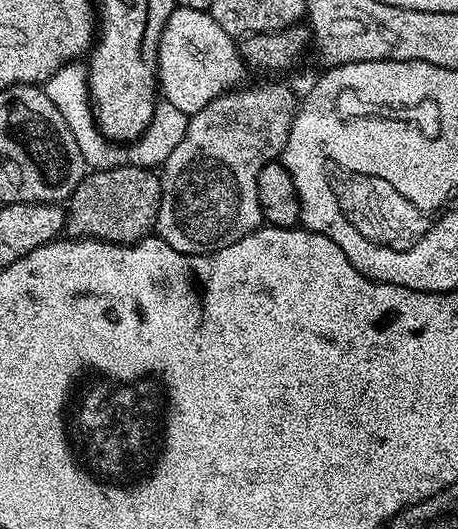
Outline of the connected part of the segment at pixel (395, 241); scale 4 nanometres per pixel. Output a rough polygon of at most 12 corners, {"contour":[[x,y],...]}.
{"contour":[[327,160],[340,210],[371,243],[407,249],[423,208],[370,172]]}

